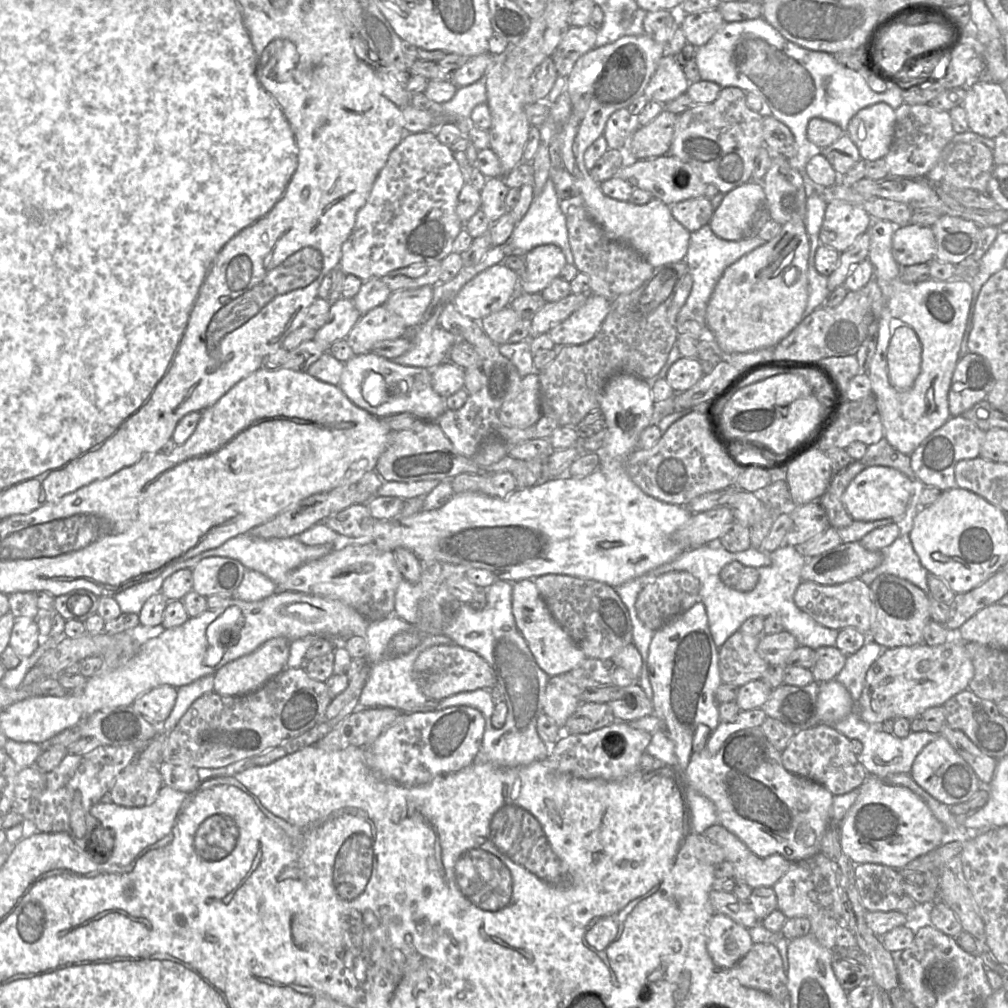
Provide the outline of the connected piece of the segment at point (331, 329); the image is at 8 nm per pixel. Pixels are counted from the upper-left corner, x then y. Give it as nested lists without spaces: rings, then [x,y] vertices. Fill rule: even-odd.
[[[340,298],[330,304],[328,319],[316,331],[313,340],[329,347],[334,342],[345,339],[361,316],[353,299]]]

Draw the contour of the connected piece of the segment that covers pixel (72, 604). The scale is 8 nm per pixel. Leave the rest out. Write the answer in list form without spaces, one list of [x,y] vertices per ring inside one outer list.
[[[74,590],[54,599],[53,611],[66,621],[85,622],[97,613],[99,597],[88,590]]]

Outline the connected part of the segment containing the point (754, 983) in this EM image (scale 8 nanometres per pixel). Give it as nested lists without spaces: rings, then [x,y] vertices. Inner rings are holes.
[[[753,943],[749,952],[728,972],[742,986],[762,991],[787,1006],[787,974],[775,945]]]

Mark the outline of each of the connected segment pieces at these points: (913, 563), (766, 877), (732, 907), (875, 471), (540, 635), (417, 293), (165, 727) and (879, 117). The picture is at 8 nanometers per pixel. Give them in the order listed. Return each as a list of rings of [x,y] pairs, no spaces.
[[[909,534],[899,537],[883,551],[883,559],[879,566],[865,572],[860,579],[869,587],[882,574],[891,574],[907,580],[930,595],[927,583],[929,572],[922,566],[914,551]]]
[[[719,822],[708,827],[703,834],[723,849],[725,860],[734,868],[733,878],[736,883],[743,882],[752,889],[773,887],[790,867],[791,862],[780,854],[765,858],[755,855]]]
[[[713,888],[709,898],[716,912],[728,916],[747,929],[762,924],[747,902],[737,898],[733,892],[724,892]]]
[[[886,466],[866,467],[858,473],[842,495],[843,505],[849,516],[856,521],[874,521],[900,518],[907,510],[918,480],[911,480],[897,469]]]
[[[523,579],[512,584],[512,613],[515,623],[537,665],[549,677],[566,674],[576,668],[586,659],[586,655],[554,619],[534,581]]]
[[[424,285],[418,288],[392,292],[386,301],[386,307],[399,316],[407,326],[417,326],[433,299],[434,286]]]
[[[214,674],[203,676],[189,684],[177,688],[175,705],[168,718],[161,724],[160,731],[170,733],[192,703],[199,697],[213,690]]]
[[[883,102],[865,107],[852,117],[846,133],[857,146],[861,159],[874,161],[887,155],[895,121],[895,110]]]

